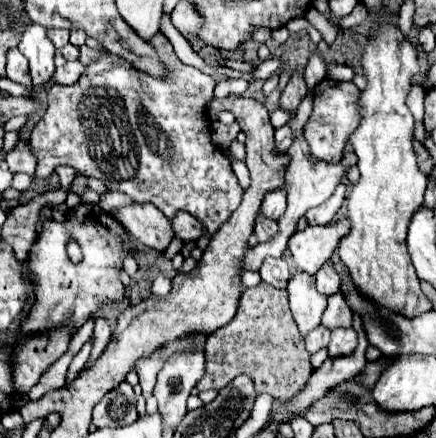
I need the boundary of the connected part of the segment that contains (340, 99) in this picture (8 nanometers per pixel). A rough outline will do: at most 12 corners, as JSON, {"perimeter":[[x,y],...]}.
{"perimeter":[[353,82],[313,88],[303,128],[313,158],[341,162],[359,122]]}

